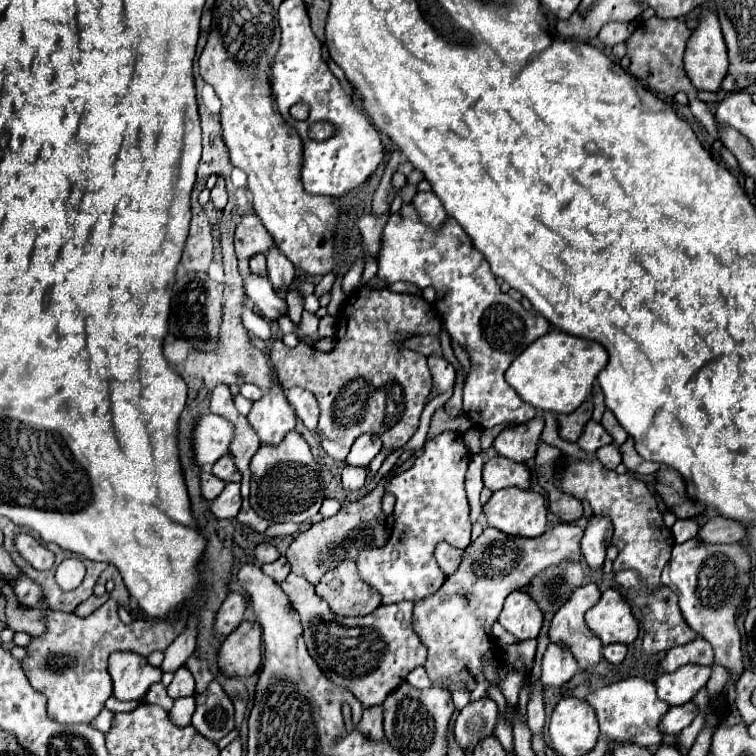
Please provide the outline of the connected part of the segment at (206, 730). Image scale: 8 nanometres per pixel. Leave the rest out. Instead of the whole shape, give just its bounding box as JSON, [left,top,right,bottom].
[192,679,234,741]

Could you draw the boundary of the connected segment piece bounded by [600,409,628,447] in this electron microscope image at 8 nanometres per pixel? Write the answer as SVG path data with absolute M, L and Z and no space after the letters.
M606 409L606 413L604 413L604 417L602 417L602 427L614 437L614 443L620 447L622 443L624 443L624 439L628 439L628 433L622 429L622 425L616 421L616 417L614 417L614 413L610 411L610 409Z

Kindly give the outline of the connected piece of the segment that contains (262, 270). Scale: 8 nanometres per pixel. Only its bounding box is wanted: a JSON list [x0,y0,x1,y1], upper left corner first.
[250,255,268,277]

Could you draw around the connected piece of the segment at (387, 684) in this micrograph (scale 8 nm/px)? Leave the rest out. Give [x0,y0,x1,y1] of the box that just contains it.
[280,573,426,707]

